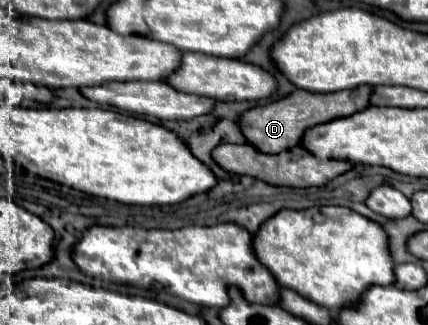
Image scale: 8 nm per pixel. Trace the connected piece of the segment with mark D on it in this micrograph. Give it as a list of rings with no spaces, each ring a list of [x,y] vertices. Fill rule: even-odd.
[[[368,85],[348,89],[348,91],[336,91],[336,93],[310,93],[310,91],[298,89],[292,95],[278,99],[270,105],[254,107],[246,111],[240,119],[240,127],[248,143],[256,143],[256,147],[268,153],[282,153],[296,147],[310,127],[316,127],[318,123],[326,123],[338,117],[348,117],[356,111],[370,107],[372,91],[374,87],[368,87]]]

